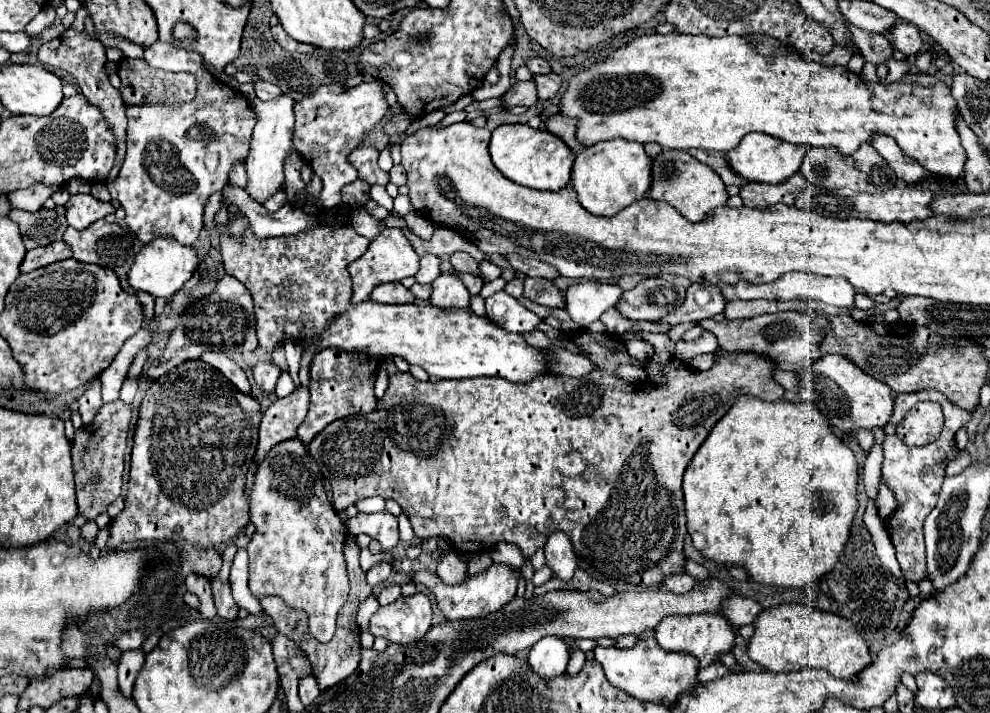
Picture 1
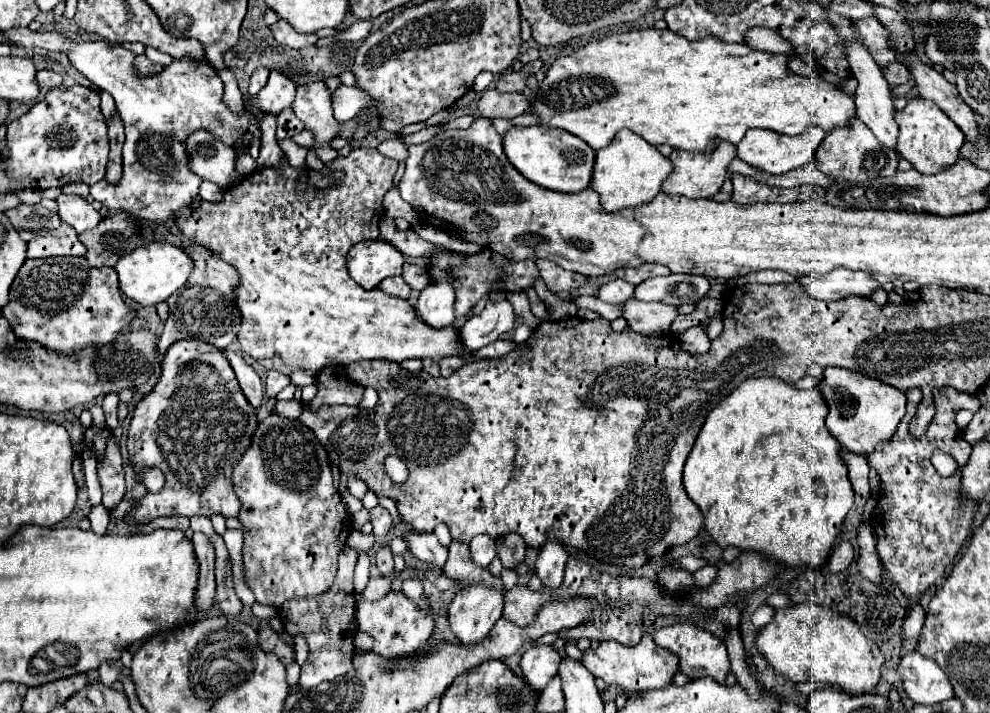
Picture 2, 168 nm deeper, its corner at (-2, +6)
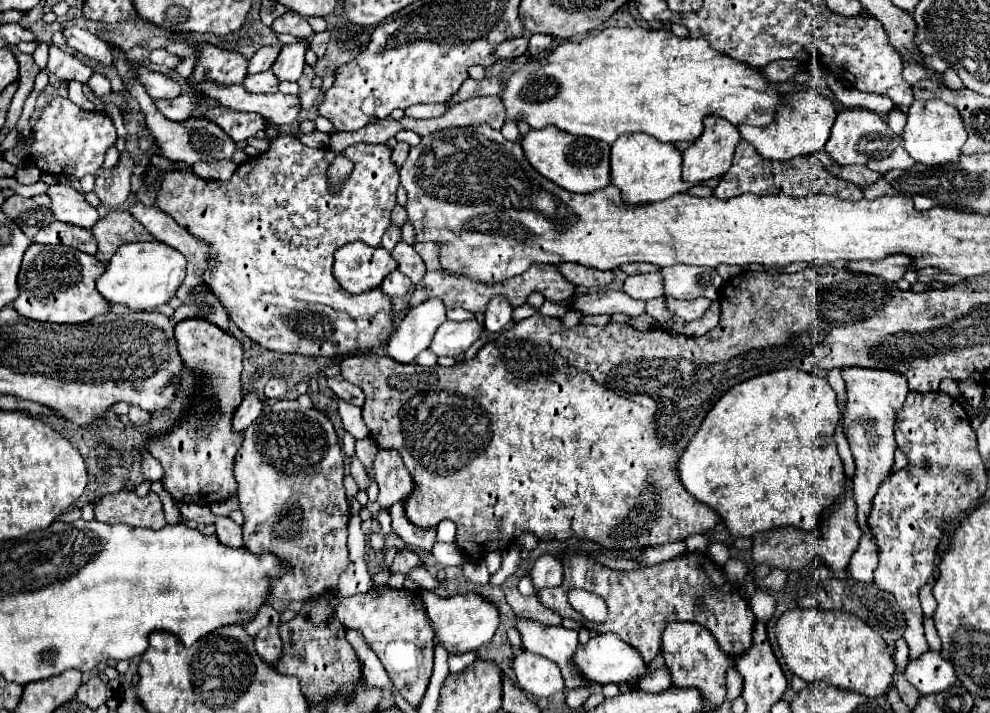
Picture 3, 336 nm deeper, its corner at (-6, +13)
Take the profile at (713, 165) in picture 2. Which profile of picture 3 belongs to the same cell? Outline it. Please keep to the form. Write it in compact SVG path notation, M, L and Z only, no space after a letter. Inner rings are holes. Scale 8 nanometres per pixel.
M714 114L706 116L702 136L696 138L688 150L684 150L682 178L686 182L700 182L726 174L738 142L738 126Z

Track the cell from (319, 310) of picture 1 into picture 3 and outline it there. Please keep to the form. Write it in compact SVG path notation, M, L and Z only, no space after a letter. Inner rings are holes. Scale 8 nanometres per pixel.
M282 134L280 138L274 138L270 142L270 148L266 152L262 152L258 156L252 156L246 162L242 162L228 180L204 180L204 178L196 176L190 168L182 168L182 166L162 174L162 182L160 182L158 194L156 194L156 206L160 210L164 210L166 214L170 214L194 238L198 238L198 240L202 240L202 242L212 246L212 258L208 258L208 268L202 274L202 284L206 284L206 288L212 290L216 298L220 298L222 306L226 306L226 312L230 314L230 320L250 340L254 340L256 344L260 344L260 346L264 346L268 350L274 350L274 352L284 352L284 354L298 352L298 354L304 354L304 356L338 356L338 354L346 354L346 352L352 354L356 350L378 350L380 346L384 346L384 342L392 334L392 314L390 314L392 304L390 304L390 298L386 294L382 294L382 290L378 290L378 288L370 290L370 292L364 292L364 294L358 294L358 296L348 294L336 282L336 278L332 274L332 264L334 264L334 252L340 246L348 244L348 242L362 240L362 242L372 247L380 246L382 236L384 236L384 232L390 226L390 212L396 206L396 188L400 184L398 170L390 162L390 154L392 154L392 150L388 150L382 144L378 144L378 146L376 144L354 144L354 146L348 146L346 150L342 150L342 156L346 156L350 160L356 160L354 162L354 170L352 170L350 178L342 184L340 192L338 194L330 194L328 180L326 180L326 170L328 170L328 166L334 160L336 154L330 148L304 146L298 138Z

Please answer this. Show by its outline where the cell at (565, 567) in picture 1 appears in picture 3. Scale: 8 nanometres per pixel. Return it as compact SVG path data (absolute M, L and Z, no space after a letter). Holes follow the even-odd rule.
M544 554L534 562L530 570L530 578L532 578L536 592L544 588L560 586L562 584L562 562L554 558L552 554Z

